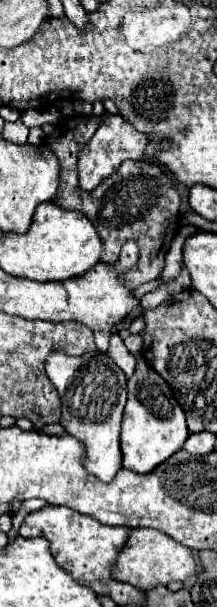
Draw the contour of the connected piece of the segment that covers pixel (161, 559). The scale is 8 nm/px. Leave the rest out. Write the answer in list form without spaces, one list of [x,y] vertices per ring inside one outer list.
[[[133,529],[125,549],[117,557],[119,561],[115,563],[111,575],[115,581],[129,583],[137,589],[149,591],[157,585],[167,585],[171,581],[185,581],[191,575],[197,573],[197,563],[193,557],[193,551],[187,549],[185,545],[175,543],[175,539],[167,537],[165,533],[159,533],[155,529]]]

